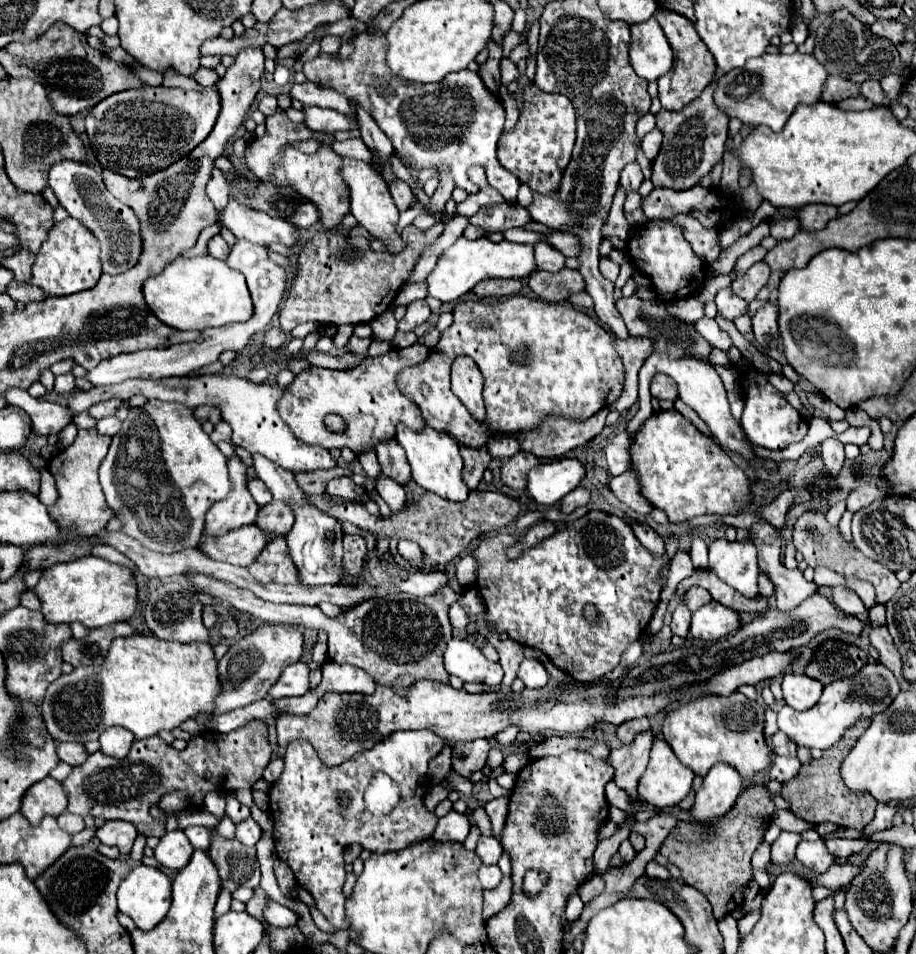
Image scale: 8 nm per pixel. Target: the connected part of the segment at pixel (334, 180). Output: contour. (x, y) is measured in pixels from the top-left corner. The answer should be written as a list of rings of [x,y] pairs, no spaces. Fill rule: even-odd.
[[[279,108],[275,114],[267,116],[267,132],[263,138],[255,138],[247,144],[245,150],[245,164],[247,168],[261,180],[279,186],[291,186],[301,196],[309,198],[321,210],[321,224],[327,228],[337,226],[345,214],[349,214],[349,190],[343,182],[339,168],[341,156],[337,156],[329,144],[333,142],[331,134],[325,132],[311,132],[305,124],[293,124],[285,112]],[[305,140],[319,140],[319,150],[315,154],[305,154],[297,148],[297,144]],[[285,148],[285,150],[281,150]]]

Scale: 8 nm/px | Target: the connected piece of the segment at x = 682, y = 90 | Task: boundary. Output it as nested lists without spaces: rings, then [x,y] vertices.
[[[659,8],[653,16],[661,24],[665,36],[667,36],[671,48],[673,48],[673,56],[675,56],[673,58],[673,68],[659,78],[659,100],[661,100],[661,106],[665,110],[679,110],[703,92],[703,88],[713,80],[713,74],[715,74],[717,66],[715,66],[713,56],[705,48],[703,40],[699,38],[691,20],[687,20],[685,16],[677,14],[677,12],[669,12],[665,8]]]

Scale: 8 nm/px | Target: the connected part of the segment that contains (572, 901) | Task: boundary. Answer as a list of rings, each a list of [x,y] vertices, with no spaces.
[[[575,892],[575,894],[571,894],[569,896],[569,900],[567,900],[567,920],[577,920],[579,916],[581,916],[581,910],[583,910],[583,902],[581,902],[581,898],[579,898],[579,892]]]

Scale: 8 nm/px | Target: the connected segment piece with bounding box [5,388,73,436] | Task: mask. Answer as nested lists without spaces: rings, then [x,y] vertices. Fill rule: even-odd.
[[[9,388],[9,392],[5,392],[5,402],[9,406],[25,410],[31,418],[31,430],[41,436],[59,434],[73,420],[71,412],[65,406],[47,402],[43,398],[33,398],[27,390],[21,388]]]

